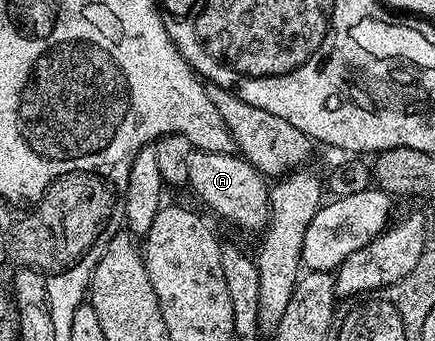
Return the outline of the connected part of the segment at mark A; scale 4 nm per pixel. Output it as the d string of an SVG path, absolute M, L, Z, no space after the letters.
M193 149L188 158L187 186L196 190L197 197L214 214L224 219L233 219L238 226L248 231L260 233L267 228L270 214L269 184L265 176L239 154Z

